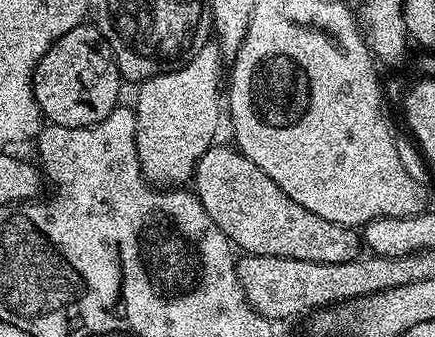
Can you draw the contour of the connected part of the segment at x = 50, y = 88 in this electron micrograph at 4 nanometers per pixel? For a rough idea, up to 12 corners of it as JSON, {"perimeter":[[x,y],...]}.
{"perimeter":[[88,21],[32,71],[40,114],[89,127],[121,102],[122,76]]}

